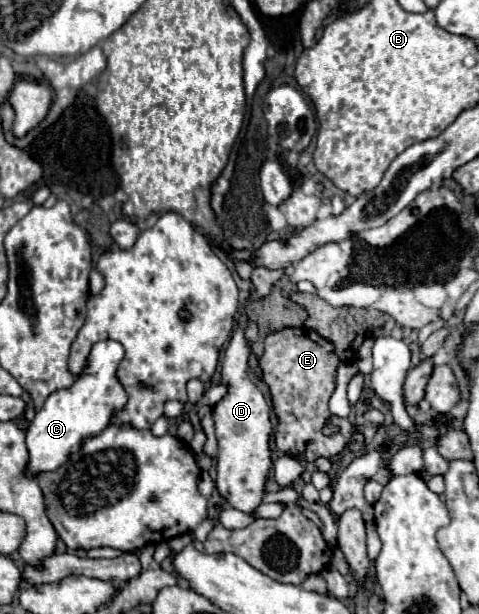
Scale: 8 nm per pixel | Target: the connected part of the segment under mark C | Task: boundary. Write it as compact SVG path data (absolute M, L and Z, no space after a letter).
M99 341L93 345L85 369L75 377L73 385L67 389L53 391L45 405L37 411L35 419L27 429L27 449L29 449L29 465L27 473L37 475L39 471L55 471L71 453L81 449L83 441L101 433L117 411L127 405L125 387L117 379L117 365L121 363L125 351L117 341Z

